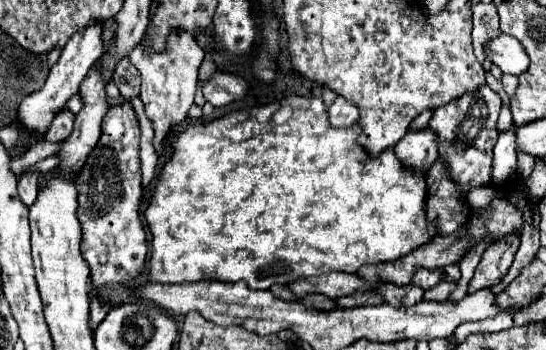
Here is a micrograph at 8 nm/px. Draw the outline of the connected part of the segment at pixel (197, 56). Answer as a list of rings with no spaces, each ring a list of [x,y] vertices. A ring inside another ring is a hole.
[[[170,29],[166,37],[166,45],[162,51],[148,53],[148,47],[144,41],[136,43],[136,47],[130,51],[130,61],[140,71],[141,88],[139,97],[145,108],[145,113],[154,125],[156,137],[153,145],[156,153],[162,153],[162,141],[164,137],[178,125],[182,125],[188,117],[188,109],[194,103],[194,93],[198,87],[198,67],[204,59],[204,51],[196,43],[196,39],[184,31],[184,29]]]

